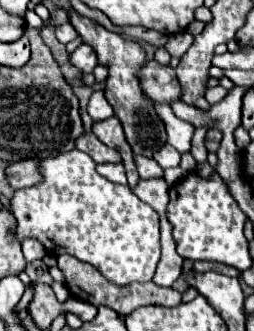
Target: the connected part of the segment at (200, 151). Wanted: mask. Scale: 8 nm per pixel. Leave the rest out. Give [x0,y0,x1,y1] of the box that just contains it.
[191,128,208,160]

